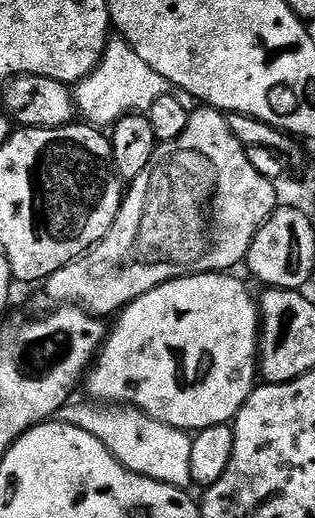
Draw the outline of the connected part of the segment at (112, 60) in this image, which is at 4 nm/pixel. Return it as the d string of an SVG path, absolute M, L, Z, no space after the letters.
M114 38L107 43L102 61L94 71L89 72L82 80L73 85L74 104L85 123L91 126L113 126L120 118L135 114L149 113L156 98L171 95L172 86L136 50L127 40Z

